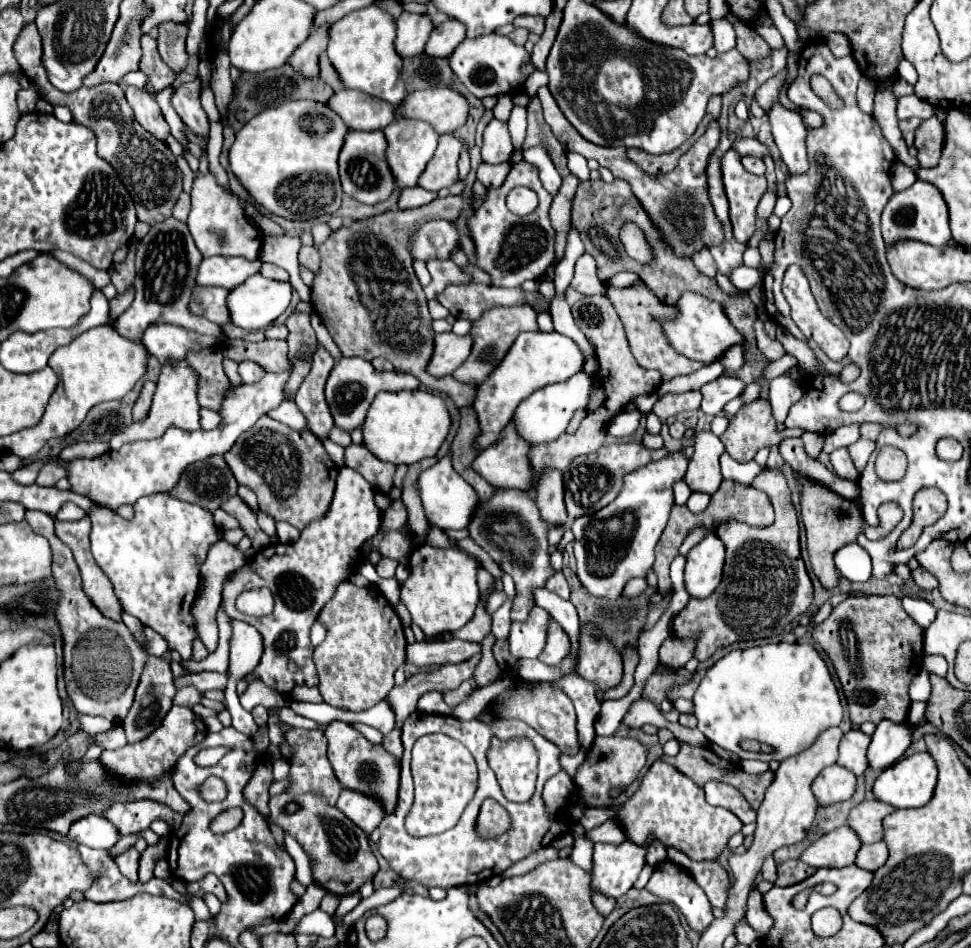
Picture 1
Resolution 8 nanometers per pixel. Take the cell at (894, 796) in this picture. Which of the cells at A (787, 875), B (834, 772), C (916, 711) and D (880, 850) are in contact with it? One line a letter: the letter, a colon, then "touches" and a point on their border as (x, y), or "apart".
A: apart
B: apart
C: apart
D: apart

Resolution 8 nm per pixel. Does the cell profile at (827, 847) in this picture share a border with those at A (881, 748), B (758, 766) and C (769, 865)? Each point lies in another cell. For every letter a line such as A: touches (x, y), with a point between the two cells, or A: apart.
A: apart
B: apart
C: apart

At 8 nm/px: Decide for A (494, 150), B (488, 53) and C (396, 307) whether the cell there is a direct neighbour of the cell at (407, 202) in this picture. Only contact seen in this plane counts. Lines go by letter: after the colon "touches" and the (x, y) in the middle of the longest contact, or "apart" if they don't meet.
A: apart
B: apart
C: touches (418, 206)

